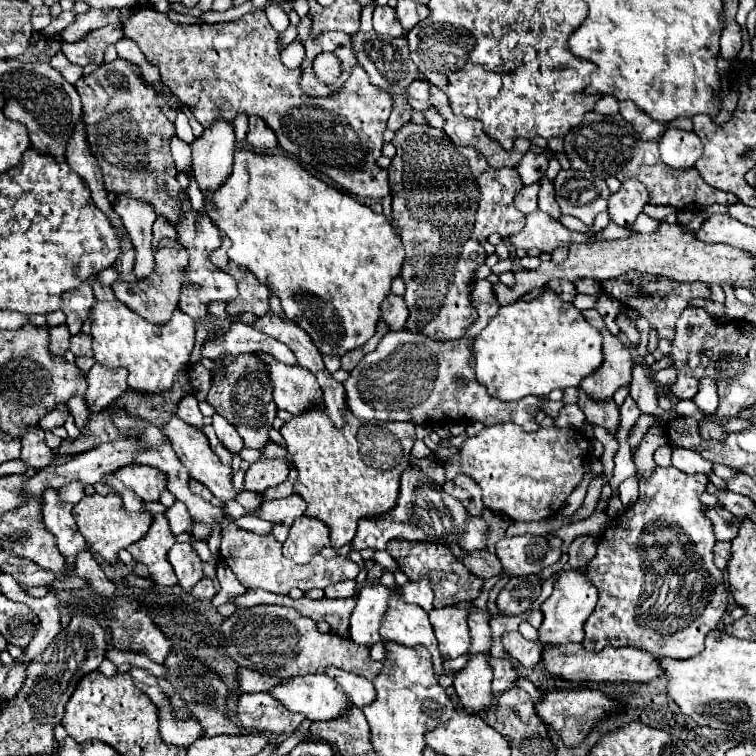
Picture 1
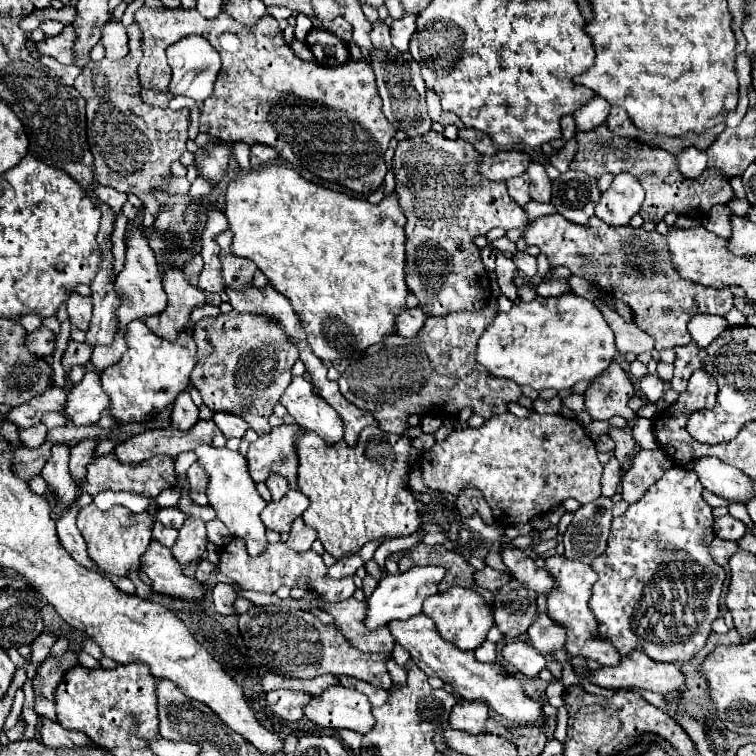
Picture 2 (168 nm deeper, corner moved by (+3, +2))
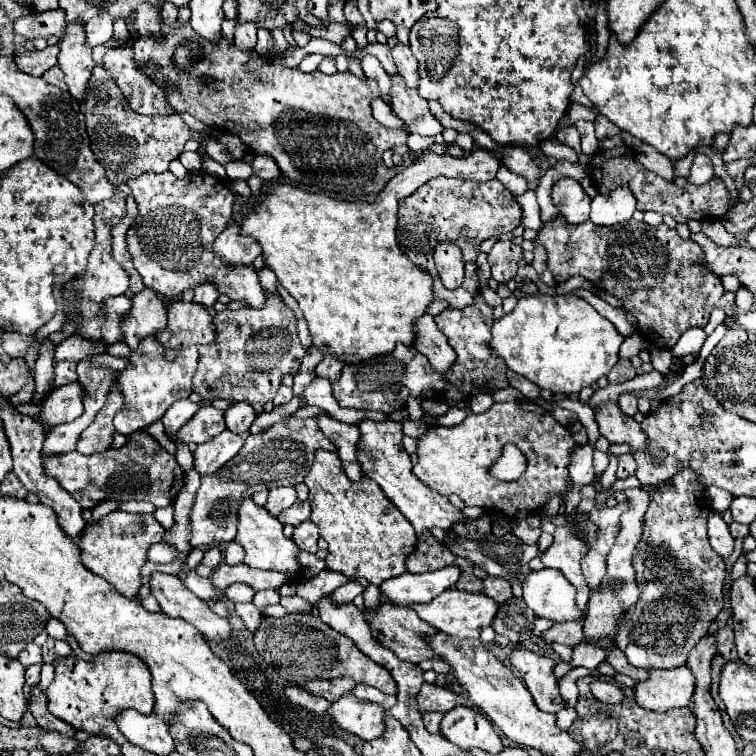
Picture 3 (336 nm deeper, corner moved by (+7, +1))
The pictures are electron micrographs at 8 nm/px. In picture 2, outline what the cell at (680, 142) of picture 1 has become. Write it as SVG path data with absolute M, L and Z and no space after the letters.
M695 146L683 148L677 156L677 168L685 178L697 178L707 168L707 156Z

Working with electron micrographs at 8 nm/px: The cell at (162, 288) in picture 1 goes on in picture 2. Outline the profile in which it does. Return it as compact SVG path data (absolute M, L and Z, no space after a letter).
M171 262L165 264L163 290L167 294L167 308L161 314L145 318L145 324L161 338L175 340L177 332L187 328L189 314L195 306L205 304L205 296L199 288L191 286L185 274Z

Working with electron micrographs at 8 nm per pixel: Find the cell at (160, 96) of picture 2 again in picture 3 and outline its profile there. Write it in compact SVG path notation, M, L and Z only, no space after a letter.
M131 47L109 49L103 57L105 71L121 87L129 105L141 115L171 115L175 109L167 103L165 91L137 71Z

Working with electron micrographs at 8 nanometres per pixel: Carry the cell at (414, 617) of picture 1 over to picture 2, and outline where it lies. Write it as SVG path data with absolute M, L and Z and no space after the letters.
M427 614L411 616L409 620L391 620L389 622L391 636L411 654L413 660L421 666L427 676L437 676L443 682L451 684L457 694L465 700L483 700L487 702L499 716L507 718L513 726L525 724L539 724L543 720L541 704L533 702L521 688L521 682L513 676L505 676L501 668L475 660L473 652L461 652L457 646L447 644L439 632L435 630L433 620Z

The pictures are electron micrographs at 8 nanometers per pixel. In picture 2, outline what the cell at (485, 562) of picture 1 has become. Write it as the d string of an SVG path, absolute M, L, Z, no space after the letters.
M489 566L475 572L475 584L481 586L481 588L487 588L487 590L493 590L493 592L497 588L501 588L503 584L507 584L509 580L511 580L509 572L501 572L501 570L495 570L495 568L489 568Z

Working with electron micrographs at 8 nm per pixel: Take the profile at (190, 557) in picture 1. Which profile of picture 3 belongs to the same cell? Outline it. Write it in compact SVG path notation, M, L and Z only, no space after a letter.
M289 417L287 423L275 423L273 427L269 427L263 433L257 435L249 435L245 445L241 447L241 451L227 461L219 471L215 471L213 475L205 475L201 477L201 487L197 491L195 497L195 505L191 509L191 547L199 547L199 545L207 545L213 541L221 541L221 543L229 543L235 539L237 533L237 507L241 505L241 501L257 491L269 491L275 481L283 481L283 485L297 485L305 479L305 475L311 471L311 465L315 461L315 451L317 449L325 449L331 453L337 453L337 447L321 433L317 419L295 419Z

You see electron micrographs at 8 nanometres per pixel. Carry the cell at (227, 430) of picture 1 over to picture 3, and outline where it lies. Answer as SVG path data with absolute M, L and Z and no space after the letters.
M247 401L233 403L231 409L225 411L225 423L227 423L229 431L233 431L233 433L249 431L251 423L255 421L255 417L257 417L257 411Z

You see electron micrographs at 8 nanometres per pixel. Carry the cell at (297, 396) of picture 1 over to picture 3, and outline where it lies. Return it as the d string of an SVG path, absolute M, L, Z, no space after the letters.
M319 415L317 421L319 421L319 427L325 433L325 437L329 437L337 445L337 449L339 449L337 455L343 461L343 469L345 469L347 477L351 477L351 481L363 479L365 473L361 469L361 463L357 461L357 445L361 439L359 427L341 423L329 415Z

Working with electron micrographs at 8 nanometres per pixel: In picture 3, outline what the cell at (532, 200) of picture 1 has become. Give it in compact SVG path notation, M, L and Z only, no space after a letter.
M501 165L501 169L497 171L497 179L499 179L515 197L523 195L523 193L529 189L527 179L521 177L521 175L517 175L517 173L513 173L513 171L509 171L505 165Z

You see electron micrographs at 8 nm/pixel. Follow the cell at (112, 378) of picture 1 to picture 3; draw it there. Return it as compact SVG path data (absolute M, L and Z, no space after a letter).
M69 383L63 387L53 389L41 403L41 417L37 417L37 423L45 425L61 425L77 419L83 413L83 401L81 401L81 385Z

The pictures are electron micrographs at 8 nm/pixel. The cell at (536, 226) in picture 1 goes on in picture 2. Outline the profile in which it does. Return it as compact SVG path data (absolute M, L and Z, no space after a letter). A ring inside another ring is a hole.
M551 214L531 222L521 238L527 244L539 246L549 258L551 268L565 266L575 276L597 284L597 288L605 292L613 292L613 298L631 306L635 324L655 340L655 350L659 352L691 342L687 324L695 314L707 312L725 316L733 308L733 294L729 288L717 292L715 288L681 280L681 276L669 268L669 260L665 260L665 236L657 232L643 232L631 226L609 226L597 216L581 226L565 220L561 214ZM579 254L591 256L591 260L581 260ZM661 260L665 260L665 268L661 268Z

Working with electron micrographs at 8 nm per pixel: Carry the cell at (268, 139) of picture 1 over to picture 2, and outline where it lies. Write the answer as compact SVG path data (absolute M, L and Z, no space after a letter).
M253 144L251 146L251 166L263 166L263 164L269 164L277 158L279 158L277 150L267 144Z

